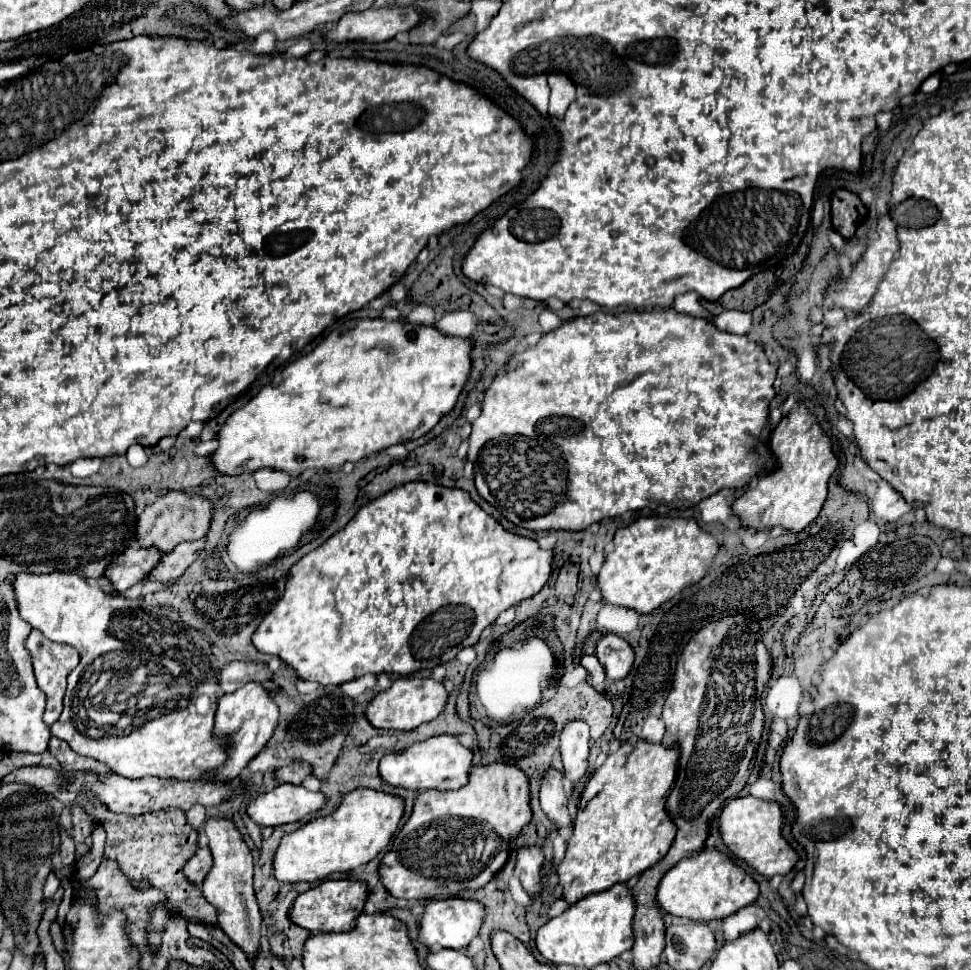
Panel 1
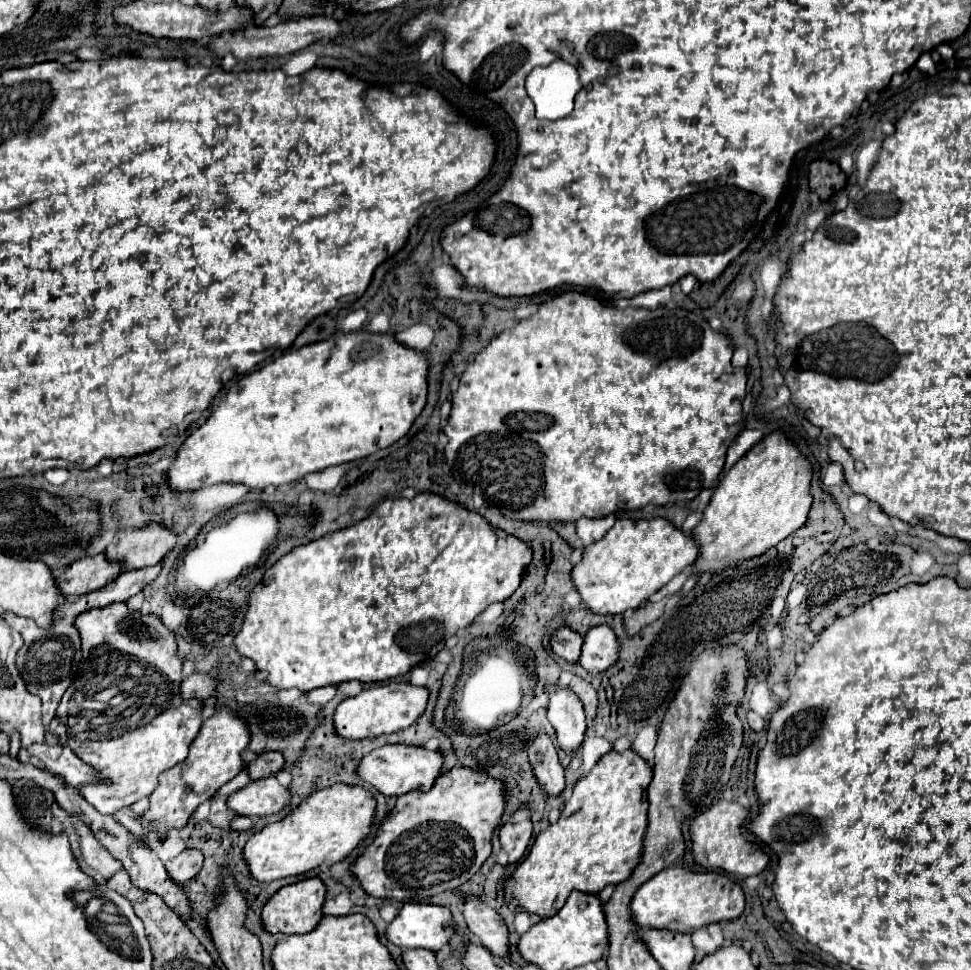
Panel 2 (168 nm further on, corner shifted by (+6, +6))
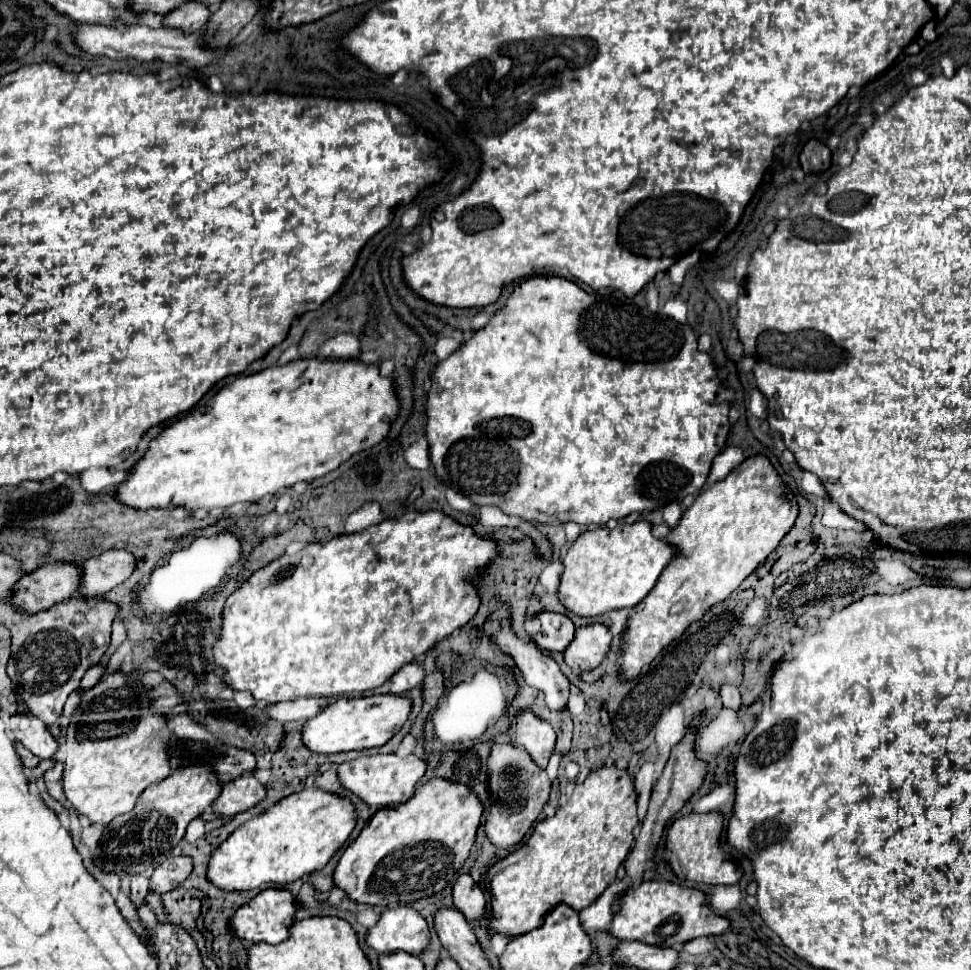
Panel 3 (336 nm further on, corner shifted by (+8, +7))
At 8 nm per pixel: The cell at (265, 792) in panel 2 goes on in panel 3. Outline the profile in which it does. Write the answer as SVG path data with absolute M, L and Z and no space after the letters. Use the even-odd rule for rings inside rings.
M244 775L222 787L222 793L214 801L212 809L222 817L232 817L240 811L258 805L264 797L266 797L266 785L260 783L254 775Z

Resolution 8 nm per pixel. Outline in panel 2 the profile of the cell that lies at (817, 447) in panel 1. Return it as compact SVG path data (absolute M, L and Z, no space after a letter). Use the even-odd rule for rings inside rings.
M774 432L758 442L724 474L714 488L698 526L692 530L692 538L700 546L694 574L716 576L722 570L768 552L774 544L796 532L806 522L812 504L810 480L810 462L784 434Z

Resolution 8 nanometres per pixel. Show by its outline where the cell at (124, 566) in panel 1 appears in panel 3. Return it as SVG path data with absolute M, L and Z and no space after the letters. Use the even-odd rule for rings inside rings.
M44 563L16 583L12 603L28 613L38 613L70 599L80 589L80 581L78 563Z

